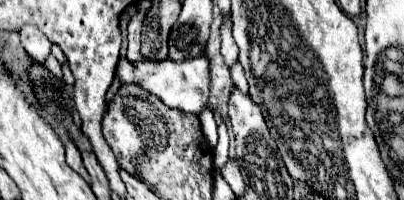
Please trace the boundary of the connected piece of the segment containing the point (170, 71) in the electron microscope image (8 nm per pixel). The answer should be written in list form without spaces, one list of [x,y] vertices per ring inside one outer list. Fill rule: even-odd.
[[[202,53],[190,61],[138,61],[128,63],[124,57],[118,63],[118,77],[122,83],[138,83],[146,91],[160,97],[168,107],[182,109],[186,113],[200,115],[204,109],[208,109],[210,99],[210,61]]]

